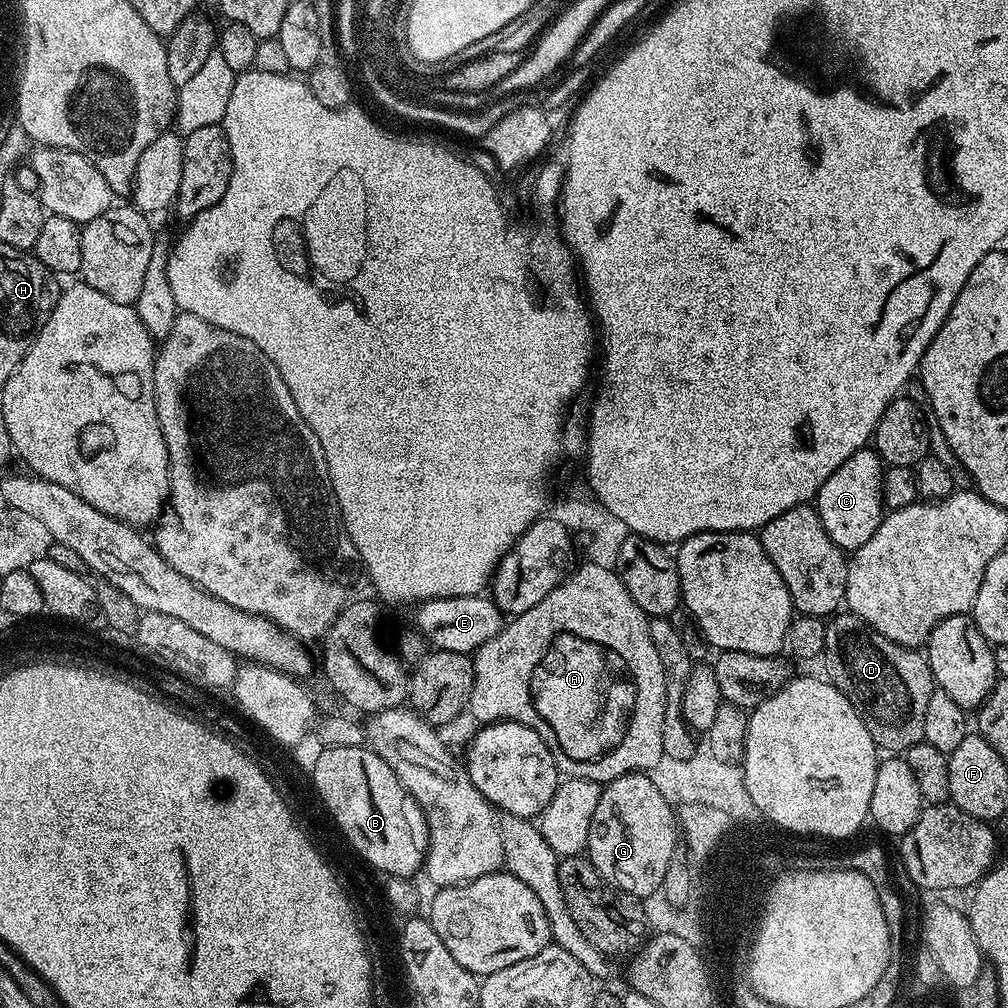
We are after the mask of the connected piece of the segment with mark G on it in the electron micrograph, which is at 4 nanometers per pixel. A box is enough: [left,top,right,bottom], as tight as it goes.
[587,772,678,898]

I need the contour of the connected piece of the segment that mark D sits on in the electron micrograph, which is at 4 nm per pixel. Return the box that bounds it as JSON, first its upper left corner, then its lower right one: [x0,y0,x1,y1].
[822,610,934,754]

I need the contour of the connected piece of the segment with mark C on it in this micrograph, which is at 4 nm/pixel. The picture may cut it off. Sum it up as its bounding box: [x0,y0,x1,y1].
[814,447,886,550]

